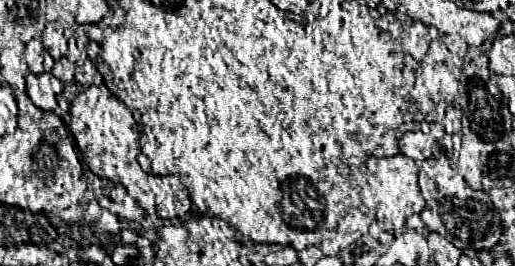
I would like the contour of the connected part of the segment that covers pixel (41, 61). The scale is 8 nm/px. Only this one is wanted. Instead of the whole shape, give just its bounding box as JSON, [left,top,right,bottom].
[26,39,52,73]

